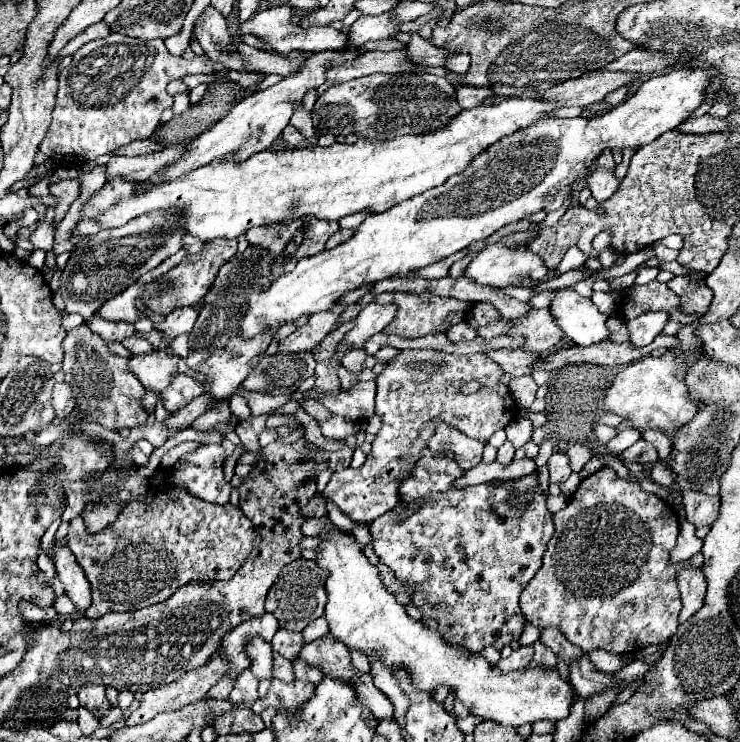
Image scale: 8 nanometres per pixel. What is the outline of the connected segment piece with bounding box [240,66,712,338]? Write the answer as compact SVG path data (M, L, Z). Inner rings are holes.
M678 66L646 80L632 98L602 116L590 120L582 116L546 118L512 136L504 136L504 140L498 140L488 152L476 156L472 166L452 176L452 180L408 198L388 212L370 214L348 242L302 258L292 272L276 278L268 290L252 292L240 334L252 338L274 326L294 322L300 316L324 312L350 290L426 268L476 240L488 238L506 224L530 218L558 190L584 178L604 150L636 150L688 120L702 104L710 78L710 70Z

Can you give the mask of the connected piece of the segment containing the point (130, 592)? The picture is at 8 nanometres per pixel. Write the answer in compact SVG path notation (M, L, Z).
M174 488L174 492L178 500L170 496L158 504L150 504L150 500L146 498L128 502L118 520L100 534L88 534L82 516L70 520L70 530L66 536L68 548L74 552L92 588L92 606L84 612L86 618L96 620L108 612L128 612L132 608L158 604L172 596L172 592L176 592L180 586L190 582L230 580L244 564L252 548L258 548L260 538L256 536L252 522L242 514L238 506L208 504L200 498L190 496L184 488Z

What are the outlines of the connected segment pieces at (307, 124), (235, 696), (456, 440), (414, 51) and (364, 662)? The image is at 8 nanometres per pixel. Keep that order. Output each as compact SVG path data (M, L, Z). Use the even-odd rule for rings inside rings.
M302 106L296 110L296 114L292 116L292 126L296 126L308 140L310 140L310 146L314 144L314 126L312 126L312 118L310 118L310 112L306 112Z
M244 670L238 678L236 684L230 692L230 702L232 704L246 704L248 708L258 700L258 680L252 676L250 670Z
M438 422L436 424L436 434L432 436L432 440L428 442L428 448L436 454L440 452L452 452L454 460L458 464L468 464L468 466L476 466L482 460L482 450L484 444L478 440L468 438L466 434L462 434L460 430Z
M411 33L408 56L412 62L420 62L420 64L428 64L428 66L444 66L450 54L456 54L456 52L438 48L432 42L426 42L420 34Z
M357 650L351 651L352 664L359 672L367 673L370 671L370 663L366 656Z

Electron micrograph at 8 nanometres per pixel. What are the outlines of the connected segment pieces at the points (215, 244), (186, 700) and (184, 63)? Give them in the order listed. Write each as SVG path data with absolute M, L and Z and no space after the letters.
M210 240L198 254L186 254L178 266L174 266L168 274L162 276L166 282L172 282L172 288L168 288L160 296L152 296L152 292L148 294L148 288L146 288L144 298L142 298L144 306L156 314L166 316L168 312L172 312L176 308L198 304L204 298L204 294L208 292L208 288L210 288L212 280L216 278L216 272L220 270L220 266L226 264L236 254L236 246L238 246L236 240Z
M212 656L202 668L184 674L178 682L150 690L144 694L140 706L128 716L126 726L136 726L152 720L158 712L172 712L182 706L194 704L206 696L206 692L228 672L228 662L220 656Z
M110 34L84 44L72 56L72 64L60 72L56 108L50 128L40 142L40 152L62 164L68 164L68 156L72 164L82 164L134 140L150 138L160 122L160 114L172 108L172 96L166 92L168 82L198 72L208 74L214 70L200 56L192 62L172 56L164 40L144 42Z

